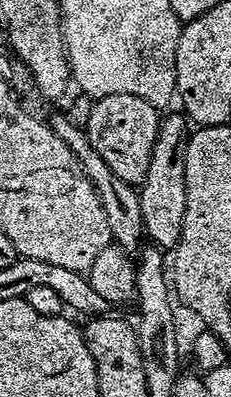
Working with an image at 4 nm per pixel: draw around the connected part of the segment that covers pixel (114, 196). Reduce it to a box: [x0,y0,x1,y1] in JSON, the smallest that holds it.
[48,114,144,252]

